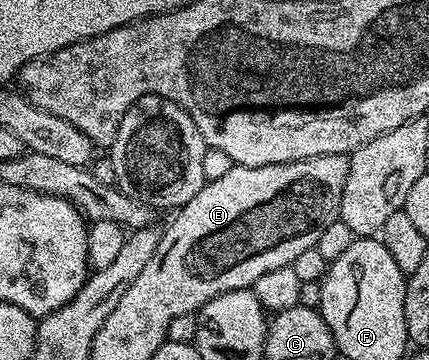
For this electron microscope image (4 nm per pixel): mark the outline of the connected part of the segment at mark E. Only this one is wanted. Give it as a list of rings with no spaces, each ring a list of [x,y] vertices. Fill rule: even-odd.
[[[326,154],[257,168],[233,166],[222,178],[205,182],[198,194],[194,194],[194,198],[190,198],[190,202],[183,204],[173,215],[176,217],[172,225],[161,231],[154,258],[150,258],[146,270],[138,274],[137,285],[143,288],[144,284],[149,298],[156,304],[145,310],[144,320],[128,320],[124,310],[117,310],[111,318],[111,323],[116,324],[117,334],[128,344],[138,343],[140,336],[144,335],[153,336],[156,342],[163,341],[173,316],[195,313],[220,292],[251,289],[252,284],[266,274],[266,270],[291,266],[302,250],[316,247],[322,230],[326,230],[326,226],[339,217],[342,186],[346,186],[347,173],[347,155]]]

